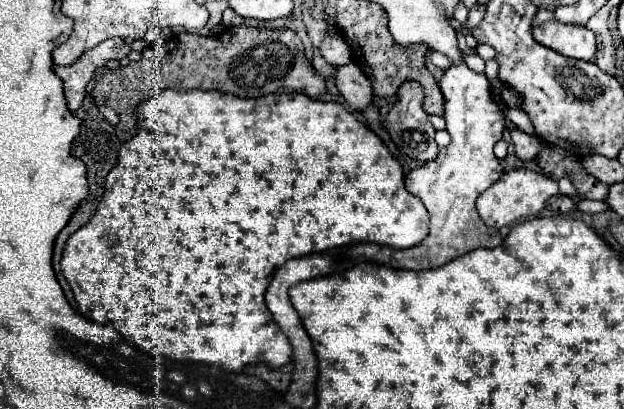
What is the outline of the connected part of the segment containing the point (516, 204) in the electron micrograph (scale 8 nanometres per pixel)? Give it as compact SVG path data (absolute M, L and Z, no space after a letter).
M513 169L513 171L507 171L499 179L497 185L489 187L477 199L477 211L479 211L479 215L481 215L481 219L485 221L487 227L501 229L505 225L515 225L519 221L539 217L547 199L553 197L553 195L559 195L559 185L557 185L555 179L551 179L543 173L539 175L537 171L531 171L531 169Z

